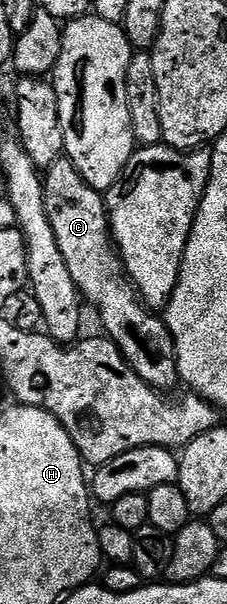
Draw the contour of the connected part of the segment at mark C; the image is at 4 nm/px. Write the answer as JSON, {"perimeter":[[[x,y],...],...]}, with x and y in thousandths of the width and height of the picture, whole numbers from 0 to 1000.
{"perimeter":[[[278,258],[264,265],[247,265],[247,272],[229,272],[194,283],[194,306],[185,310],[194,318],[194,344],[211,351],[211,364],[229,371],[229,384],[247,384],[247,404],[264,404],[264,417],[282,424],[282,430],[300,437],[300,450],[317,457],[317,464],[335,464],[348,483],[361,485],[366,495],[383,502],[396,500],[432,512],[432,520],[449,525],[449,540],[463,558],[485,560],[511,570],[511,576],[529,576],[529,583],[546,589],[546,596],[564,596],[564,603],[581,609],[581,616],[599,616],[599,623],[617,623],[617,629],[634,629],[634,636],[652,636],[700,649],[753,649],[780,639],[793,639],[802,624],[784,614],[784,591],[767,581],[767,565],[749,555],[749,546],[731,541],[727,525],[700,523],[683,515],[656,512],[639,500],[608,492],[608,482],[590,477],[590,469],[573,464],[573,455],[555,452],[555,442],[537,439],[537,429],[520,425],[520,416],[502,406],[498,394],[485,392],[485,353],[467,348],[467,329],[423,311],[405,311],[388,305],[388,298],[370,298],[370,291],[352,291],[352,285],[335,278],[335,272],[317,272],[304,262]]]}

